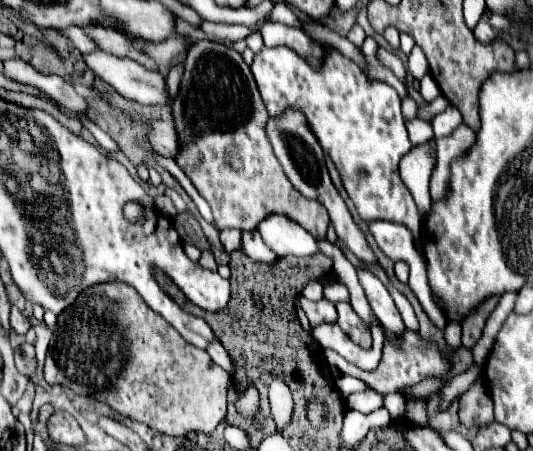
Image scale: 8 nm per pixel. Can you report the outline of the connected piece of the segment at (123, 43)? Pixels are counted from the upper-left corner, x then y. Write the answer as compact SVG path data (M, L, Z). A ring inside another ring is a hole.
M84 25L84 29L88 31L88 35L98 41L100 49L102 51L108 51L108 53L114 53L114 55L126 55L126 57L132 57L134 61L140 61L144 67L148 69L154 69L158 67L150 57L146 57L144 53L132 49L128 45L128 37L124 37L122 33L114 31L114 29L104 29L100 25Z

